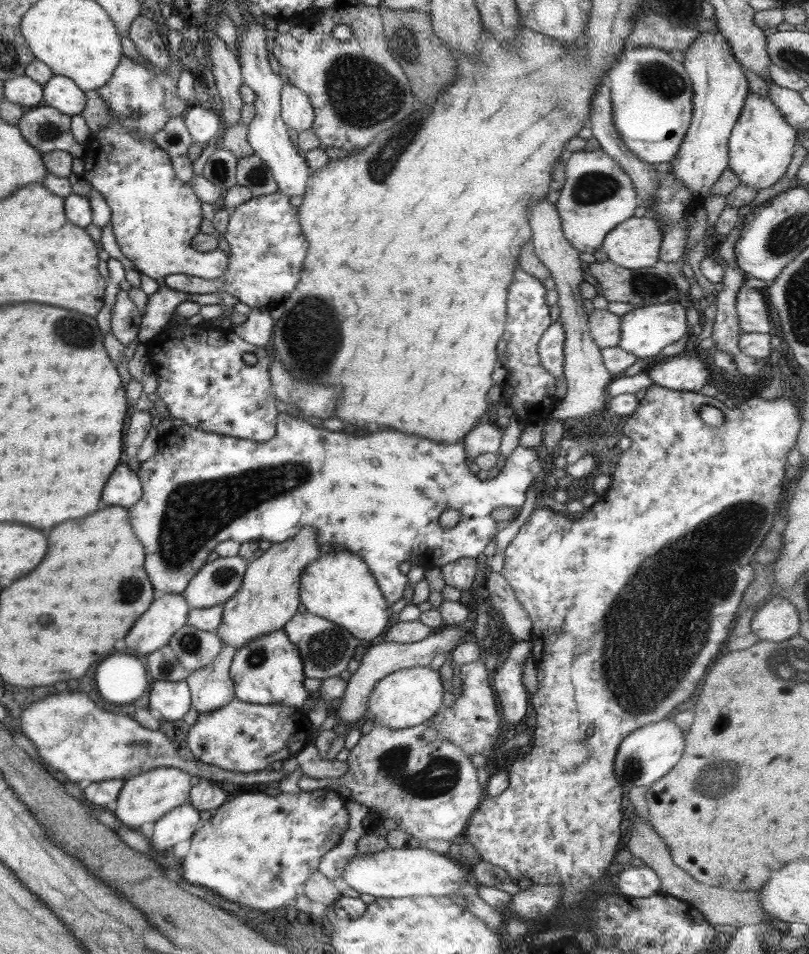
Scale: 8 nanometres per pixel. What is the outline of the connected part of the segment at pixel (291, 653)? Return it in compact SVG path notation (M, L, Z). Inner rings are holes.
M284 628L250 640L235 652L230 678L234 682L235 698L250 704L286 704L302 711L309 698L304 687L304 664L300 652L288 638Z

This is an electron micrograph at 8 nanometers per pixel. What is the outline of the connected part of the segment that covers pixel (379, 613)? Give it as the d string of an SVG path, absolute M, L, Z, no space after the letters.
M343 549L322 554L306 566L302 578L300 578L300 598L308 613L329 620L336 626L350 631L354 638L360 640L363 644L386 632L392 623L390 606L388 606L388 602L386 602L386 598L384 598L384 594L382 594L368 565L362 557Z

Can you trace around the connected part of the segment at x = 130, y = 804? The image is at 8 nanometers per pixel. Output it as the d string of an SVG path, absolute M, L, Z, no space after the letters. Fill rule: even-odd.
M156 767L148 772L142 772L124 782L116 798L117 807L114 815L122 824L132 828L156 823L174 808L190 803L191 777L186 771L172 767Z

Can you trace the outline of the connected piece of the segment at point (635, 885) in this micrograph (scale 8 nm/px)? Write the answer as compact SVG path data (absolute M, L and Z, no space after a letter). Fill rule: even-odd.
M648 865L633 866L621 870L618 888L623 895L632 898L646 898L661 890L661 882Z

